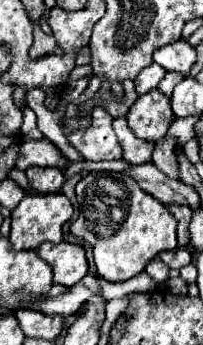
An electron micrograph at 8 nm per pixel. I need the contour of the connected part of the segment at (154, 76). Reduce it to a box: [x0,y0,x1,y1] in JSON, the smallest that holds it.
[135,63,165,95]

